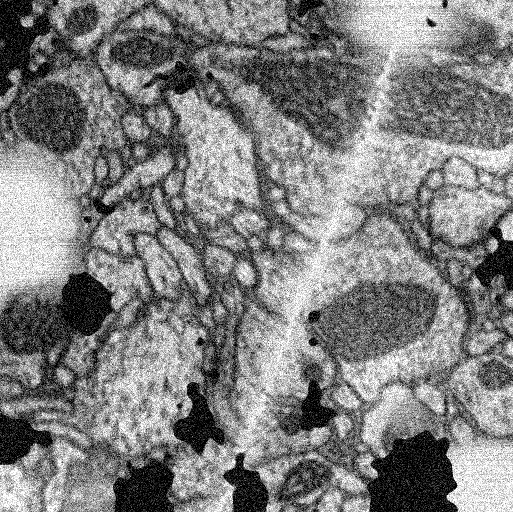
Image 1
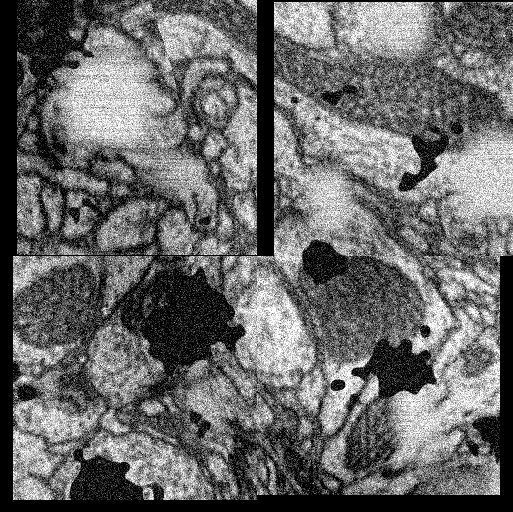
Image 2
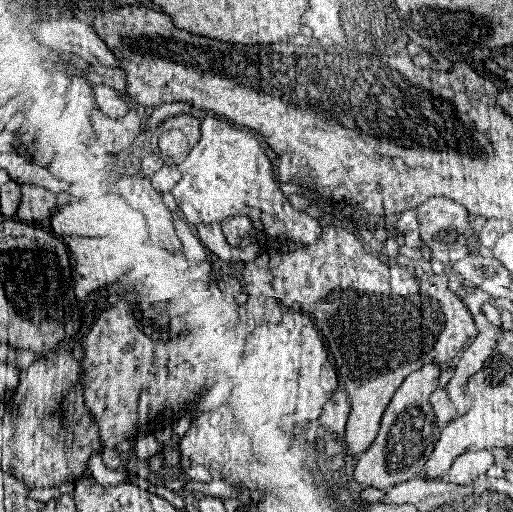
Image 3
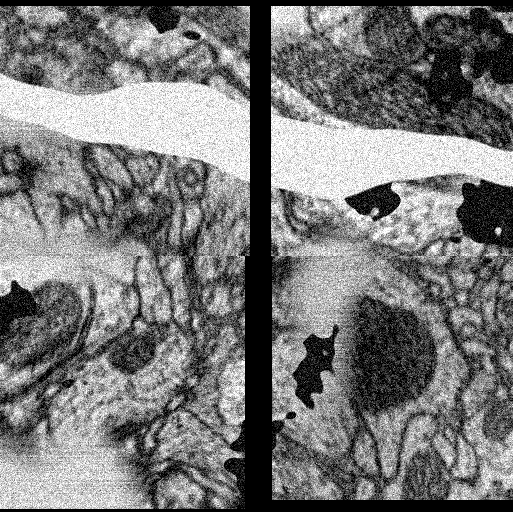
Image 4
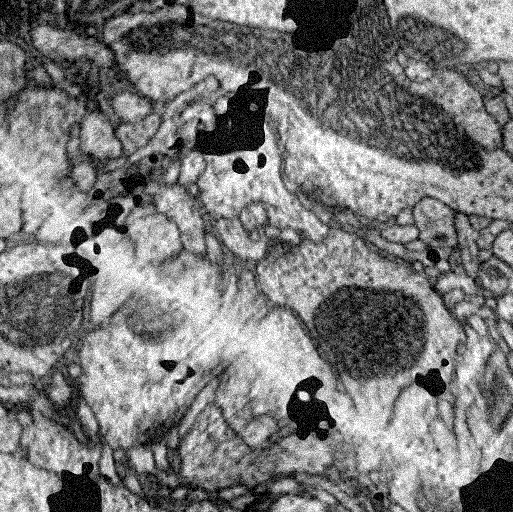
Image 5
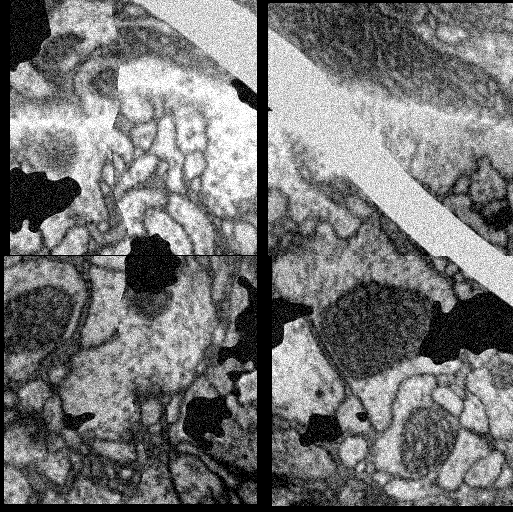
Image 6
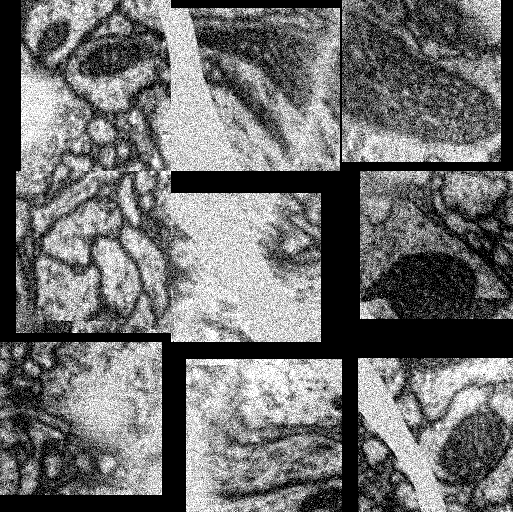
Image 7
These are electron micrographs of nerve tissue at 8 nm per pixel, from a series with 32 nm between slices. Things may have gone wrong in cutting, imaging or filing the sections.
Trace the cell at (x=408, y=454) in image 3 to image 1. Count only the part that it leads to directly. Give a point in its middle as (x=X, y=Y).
(x=401, y=433)

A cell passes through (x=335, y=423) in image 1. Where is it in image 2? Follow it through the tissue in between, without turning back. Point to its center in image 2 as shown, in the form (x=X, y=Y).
(x=305, y=427)

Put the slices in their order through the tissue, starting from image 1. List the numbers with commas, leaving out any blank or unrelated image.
1, 7, 6, 4, 5, 2, 3

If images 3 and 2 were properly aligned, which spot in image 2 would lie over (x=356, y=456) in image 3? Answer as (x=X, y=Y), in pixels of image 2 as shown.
(x=325, y=442)

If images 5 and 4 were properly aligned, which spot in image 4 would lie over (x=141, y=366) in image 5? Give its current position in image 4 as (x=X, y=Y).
(x=113, y=387)

